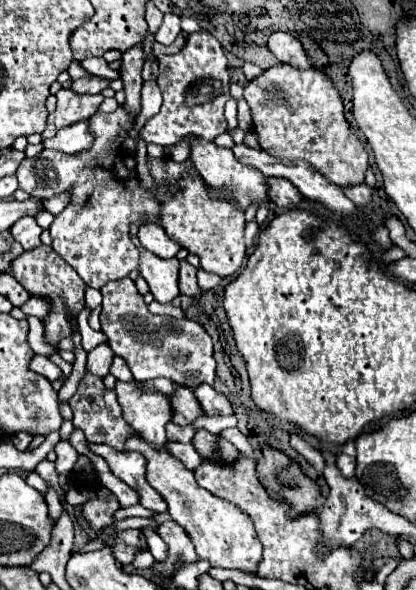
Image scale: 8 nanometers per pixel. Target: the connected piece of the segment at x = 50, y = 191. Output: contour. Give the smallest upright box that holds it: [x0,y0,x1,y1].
[16,104,196,288]

